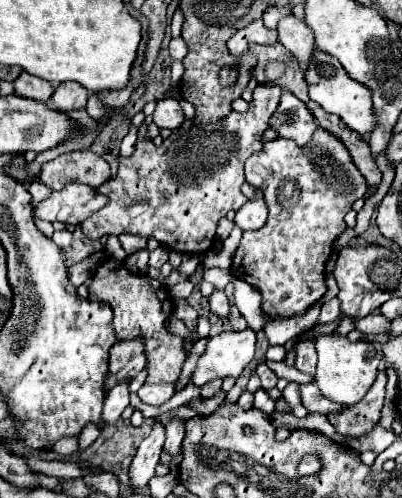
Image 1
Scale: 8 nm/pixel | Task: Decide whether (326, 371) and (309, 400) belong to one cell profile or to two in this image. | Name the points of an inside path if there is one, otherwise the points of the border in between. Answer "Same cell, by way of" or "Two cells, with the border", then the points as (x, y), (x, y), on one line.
Two cells, with the border (314, 381), (321, 389), (323, 396), (333, 400), (334, 403), (342, 404), (342, 406)

